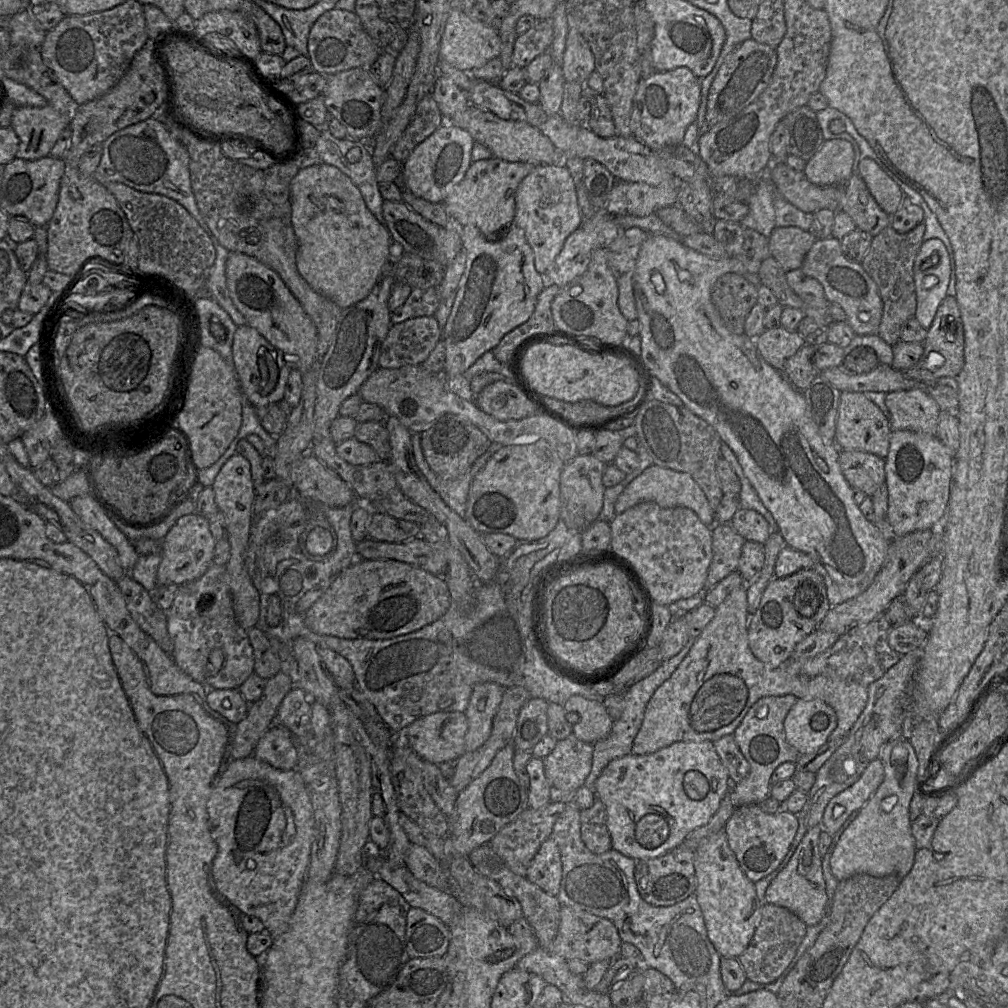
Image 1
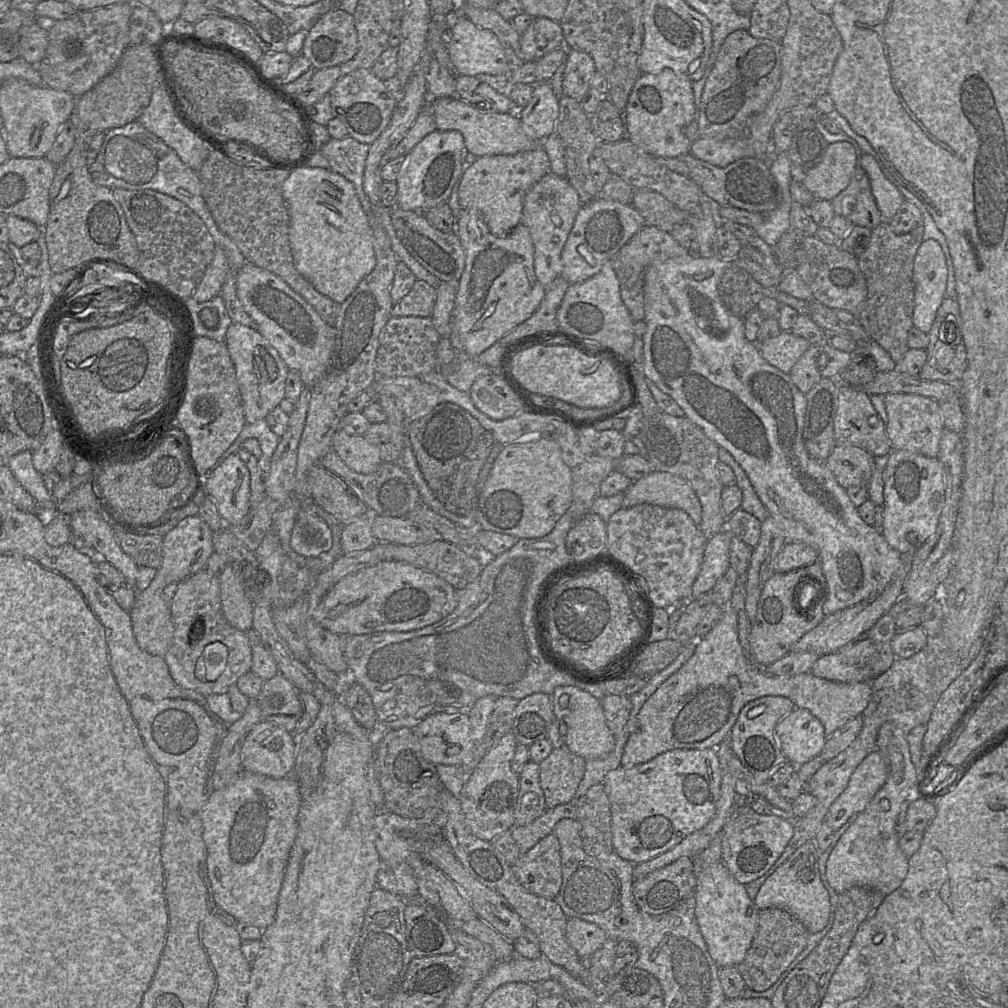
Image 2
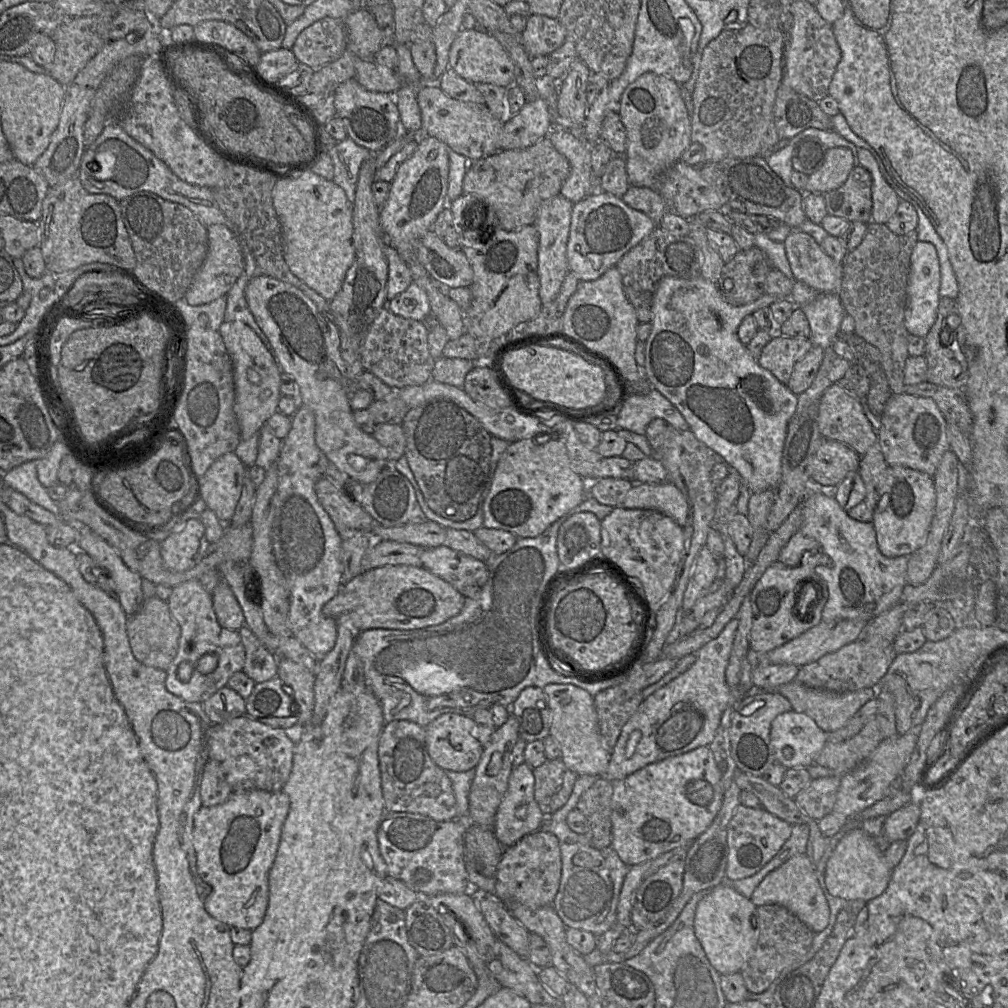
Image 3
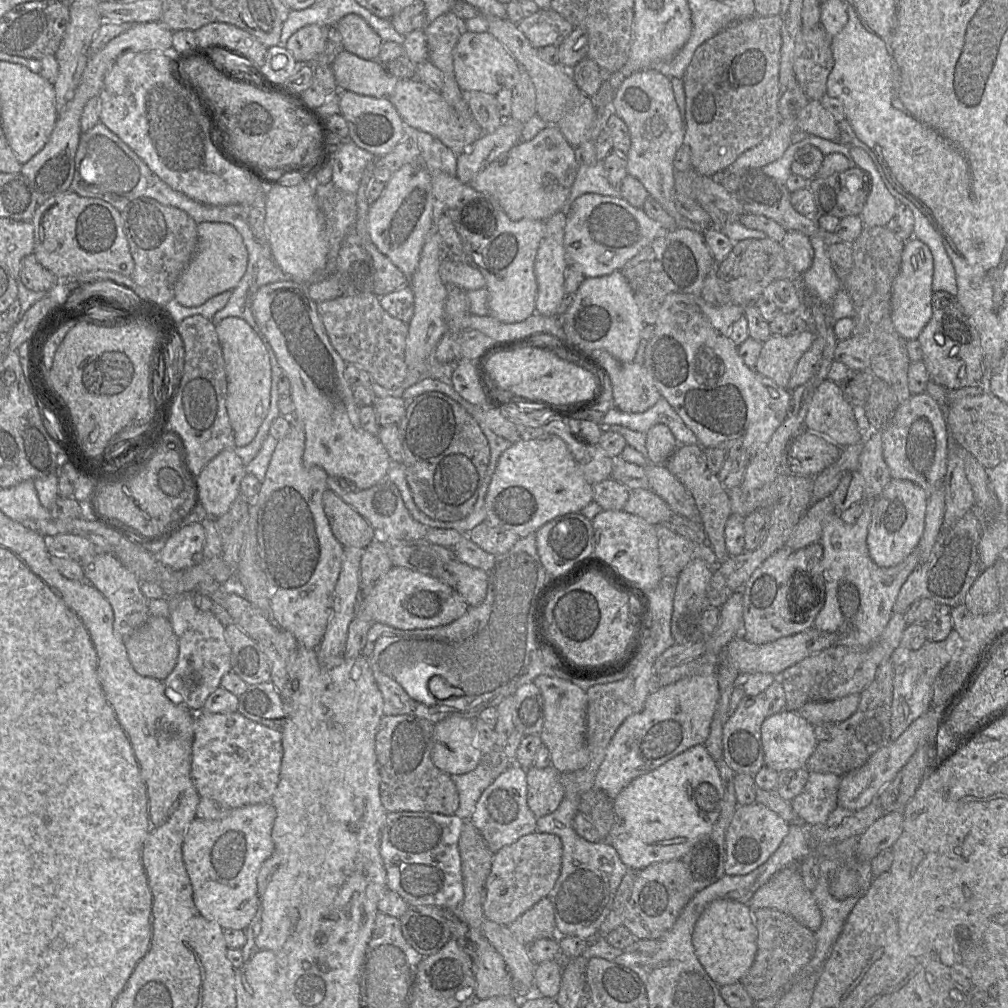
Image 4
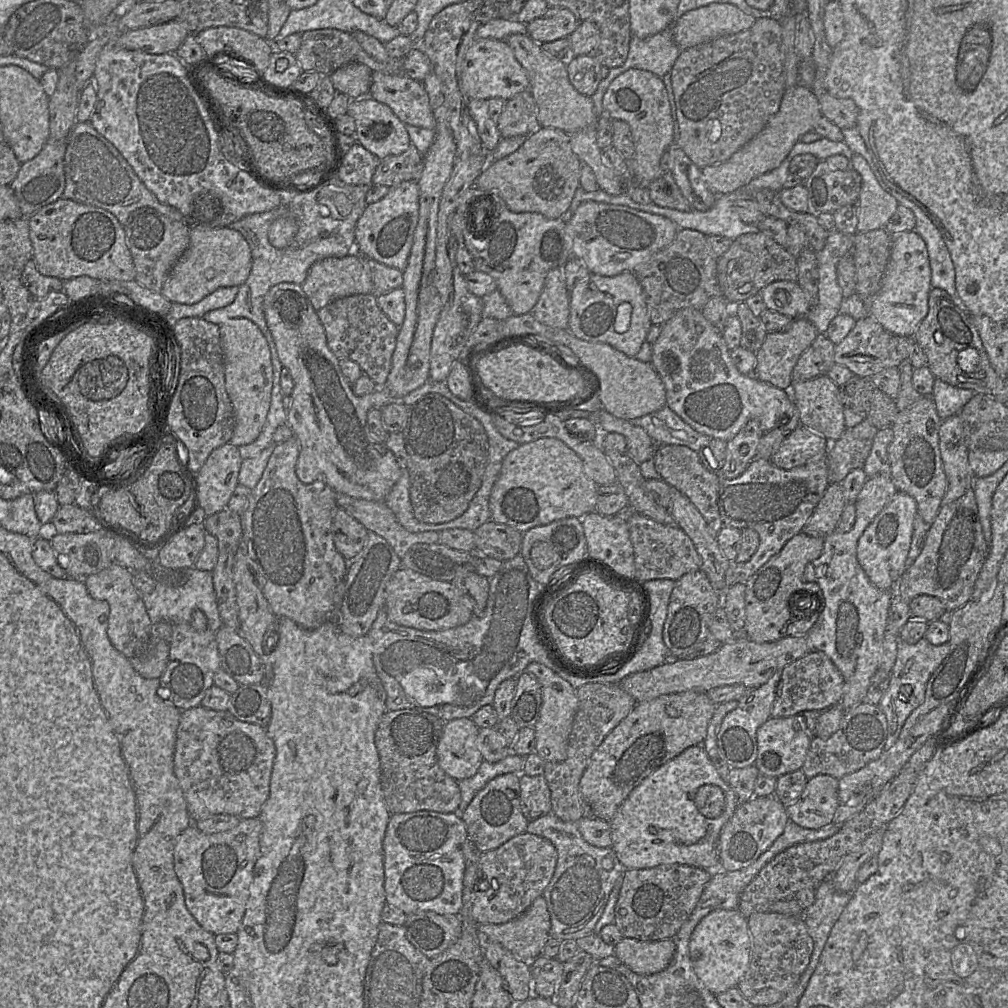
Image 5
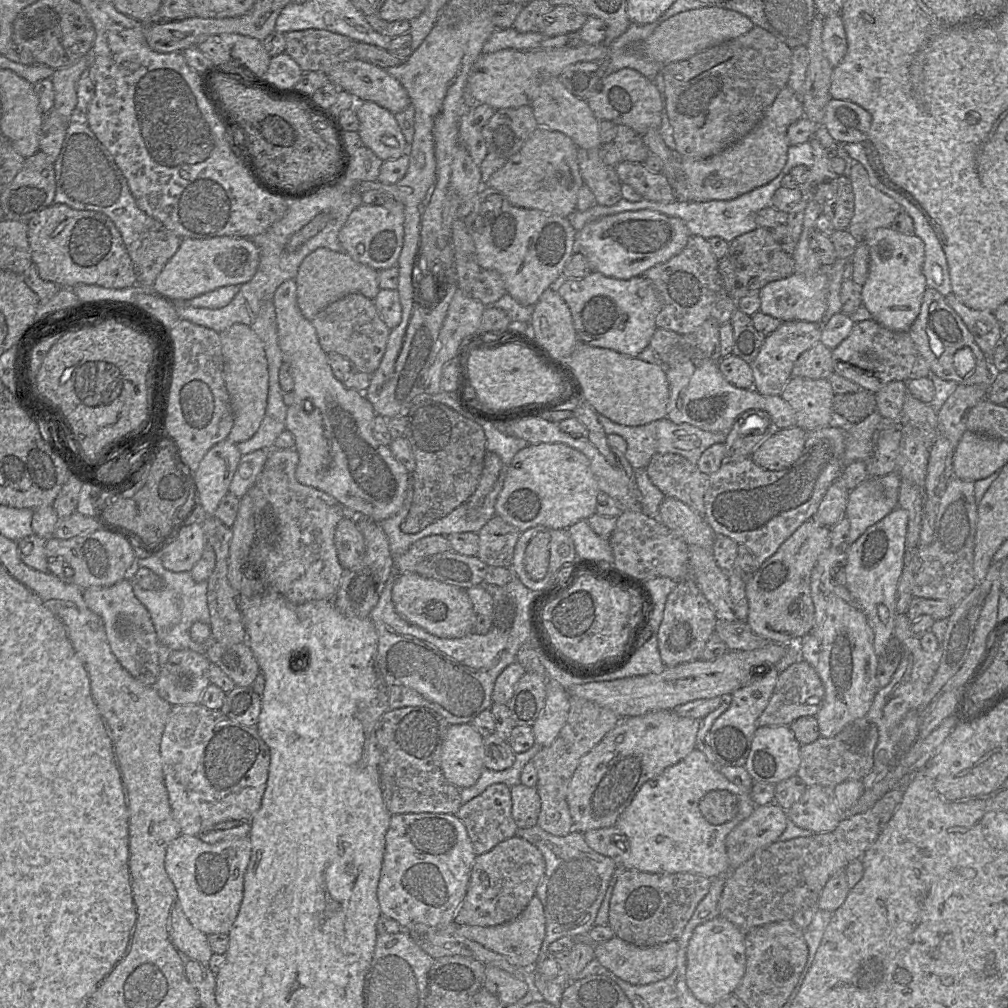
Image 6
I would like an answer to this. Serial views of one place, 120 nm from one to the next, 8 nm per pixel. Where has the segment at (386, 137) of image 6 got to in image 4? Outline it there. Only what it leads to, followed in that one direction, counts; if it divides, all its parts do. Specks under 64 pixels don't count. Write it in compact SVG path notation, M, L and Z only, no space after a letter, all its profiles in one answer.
M339 90L340 114L347 122L349 139L358 147L372 153L375 158L391 152L405 137L405 124L388 97L376 98Z

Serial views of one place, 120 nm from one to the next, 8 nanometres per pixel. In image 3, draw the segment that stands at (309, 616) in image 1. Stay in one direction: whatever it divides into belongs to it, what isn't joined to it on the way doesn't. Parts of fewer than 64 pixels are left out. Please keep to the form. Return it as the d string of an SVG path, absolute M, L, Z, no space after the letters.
M389 565L361 572L323 607L322 613L359 633L368 629L413 630L434 626L460 613L465 597L423 567Z

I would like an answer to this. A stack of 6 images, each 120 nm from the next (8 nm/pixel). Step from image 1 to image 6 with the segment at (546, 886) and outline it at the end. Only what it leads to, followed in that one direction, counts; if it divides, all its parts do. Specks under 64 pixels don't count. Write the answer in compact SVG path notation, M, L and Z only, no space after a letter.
M513 836L491 850L476 855L465 897L453 923L470 926L495 926L517 917L536 894L545 872L545 860L538 848L523 838Z

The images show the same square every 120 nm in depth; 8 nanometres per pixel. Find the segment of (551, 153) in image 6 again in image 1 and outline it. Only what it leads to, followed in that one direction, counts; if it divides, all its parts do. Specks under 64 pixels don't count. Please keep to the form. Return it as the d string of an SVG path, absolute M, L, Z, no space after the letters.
M496 157L472 162L464 178L454 186L444 201L451 221L458 227L477 227L490 241L504 239L509 233L509 228L498 237L495 234L500 228L513 222L517 188L534 166L526 162L508 162Z

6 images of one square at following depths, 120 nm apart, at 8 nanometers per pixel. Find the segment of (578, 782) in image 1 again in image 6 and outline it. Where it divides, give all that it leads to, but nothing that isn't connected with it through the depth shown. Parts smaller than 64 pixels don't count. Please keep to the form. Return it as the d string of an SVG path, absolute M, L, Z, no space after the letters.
M516 784L510 787L511 814L518 828L531 828L536 825L541 802L536 787Z

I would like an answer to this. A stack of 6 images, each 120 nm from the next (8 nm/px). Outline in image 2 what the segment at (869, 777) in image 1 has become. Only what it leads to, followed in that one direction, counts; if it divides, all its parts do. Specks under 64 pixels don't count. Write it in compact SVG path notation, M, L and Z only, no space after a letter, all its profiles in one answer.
M874 750L855 769L847 788L830 806L824 821L837 831L851 816L857 816L867 807L886 779L884 758Z

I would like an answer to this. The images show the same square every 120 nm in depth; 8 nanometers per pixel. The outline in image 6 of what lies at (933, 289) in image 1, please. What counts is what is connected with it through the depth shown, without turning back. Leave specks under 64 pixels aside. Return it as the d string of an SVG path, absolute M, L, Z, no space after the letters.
M890 227L872 230L863 240L869 247L870 263L868 278L861 291L862 304L885 328L909 332L927 289L923 273L924 242L916 234L903 234Z

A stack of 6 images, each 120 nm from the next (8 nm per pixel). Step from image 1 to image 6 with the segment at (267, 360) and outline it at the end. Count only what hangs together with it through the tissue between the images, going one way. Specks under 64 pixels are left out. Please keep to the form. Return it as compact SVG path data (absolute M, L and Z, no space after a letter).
M236 323L220 333L224 382L230 397L234 424L227 440L234 444L249 440L264 418L268 397L268 364L262 341L247 325Z

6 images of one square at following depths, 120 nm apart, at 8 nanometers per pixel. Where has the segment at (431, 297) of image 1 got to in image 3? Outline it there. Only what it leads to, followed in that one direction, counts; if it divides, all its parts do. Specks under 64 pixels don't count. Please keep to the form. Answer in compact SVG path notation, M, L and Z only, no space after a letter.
M415 282L386 303L388 310L400 317L423 321L431 315L428 297Z

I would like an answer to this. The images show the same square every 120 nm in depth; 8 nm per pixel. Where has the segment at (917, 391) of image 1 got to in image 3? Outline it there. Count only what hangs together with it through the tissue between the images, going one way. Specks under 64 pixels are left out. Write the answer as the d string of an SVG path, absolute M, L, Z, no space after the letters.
M892 394L881 416L878 443L888 466L903 466L934 476L943 454L950 449L944 415L931 398Z

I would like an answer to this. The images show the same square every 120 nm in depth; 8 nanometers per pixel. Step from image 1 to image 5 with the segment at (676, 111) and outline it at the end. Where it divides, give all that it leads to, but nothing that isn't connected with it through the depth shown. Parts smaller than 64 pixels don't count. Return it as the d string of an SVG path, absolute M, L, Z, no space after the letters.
M641 69L625 71L609 85L603 97L603 109L611 120L622 120L630 126L635 144L634 157L628 160L630 173L638 186L648 186L663 174L661 158L674 144L673 119L662 78Z

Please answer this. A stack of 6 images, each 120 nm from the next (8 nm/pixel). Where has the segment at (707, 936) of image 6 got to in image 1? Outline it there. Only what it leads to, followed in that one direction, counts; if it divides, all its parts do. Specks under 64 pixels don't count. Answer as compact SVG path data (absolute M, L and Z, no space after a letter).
M724 830L709 835L700 842L695 849L694 866L696 872L695 895L703 914L708 938L722 958L738 958L746 950L754 935L764 904L758 899L755 883L742 870L735 853L728 844Z

